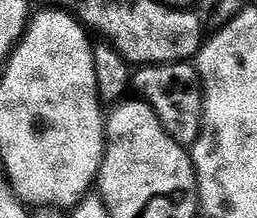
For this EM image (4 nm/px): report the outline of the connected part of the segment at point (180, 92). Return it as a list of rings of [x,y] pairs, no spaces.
[[[193,63],[147,64],[139,67],[132,76],[132,88],[141,99],[156,110],[160,126],[181,148],[195,147],[202,129],[202,78]]]

